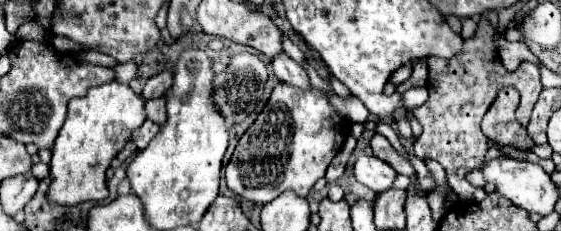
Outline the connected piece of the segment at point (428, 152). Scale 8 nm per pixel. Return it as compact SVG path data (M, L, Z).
M482 18L474 38L464 40L464 48L460 54L456 54L450 60L440 60L440 58L426 60L430 70L430 78L428 78L430 96L422 106L412 110L412 114L424 128L422 136L414 144L414 152L420 158L438 160L446 170L450 186L460 196L460 200L466 200L466 202L480 202L488 195L483 188L472 186L466 180L466 174L480 166L488 150L488 138L480 130L480 120L490 108L490 104L494 102L500 88L514 86L520 92L522 98L517 108L517 122L522 126L528 124L532 108L538 100L538 94L542 92L538 66L530 62L522 62L520 68L510 74L502 66L494 50L492 38L494 38L494 28L488 26L486 18Z

